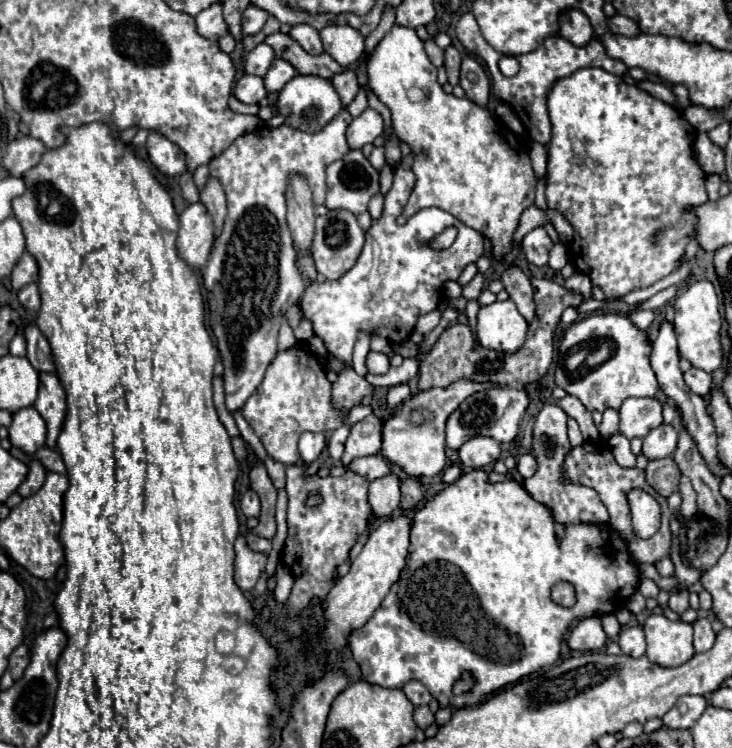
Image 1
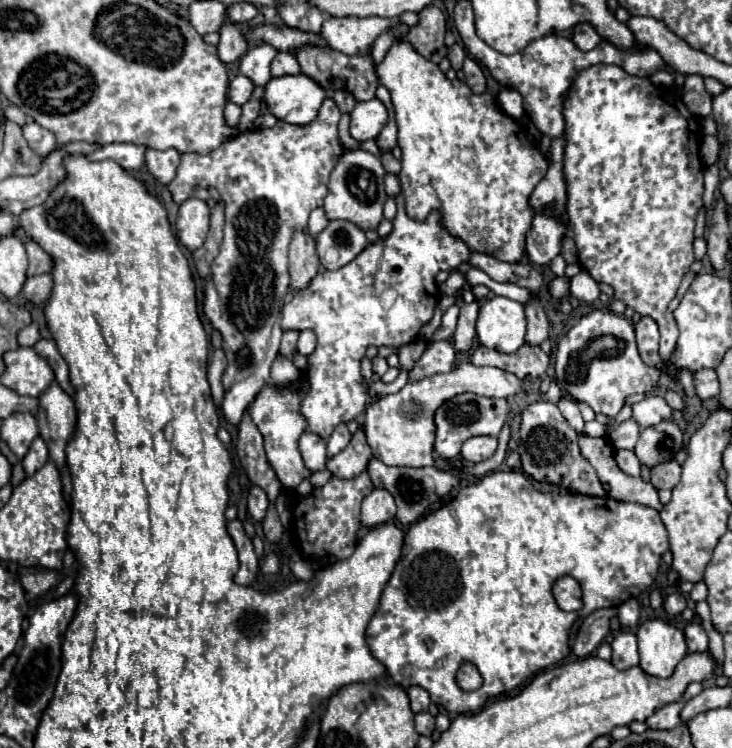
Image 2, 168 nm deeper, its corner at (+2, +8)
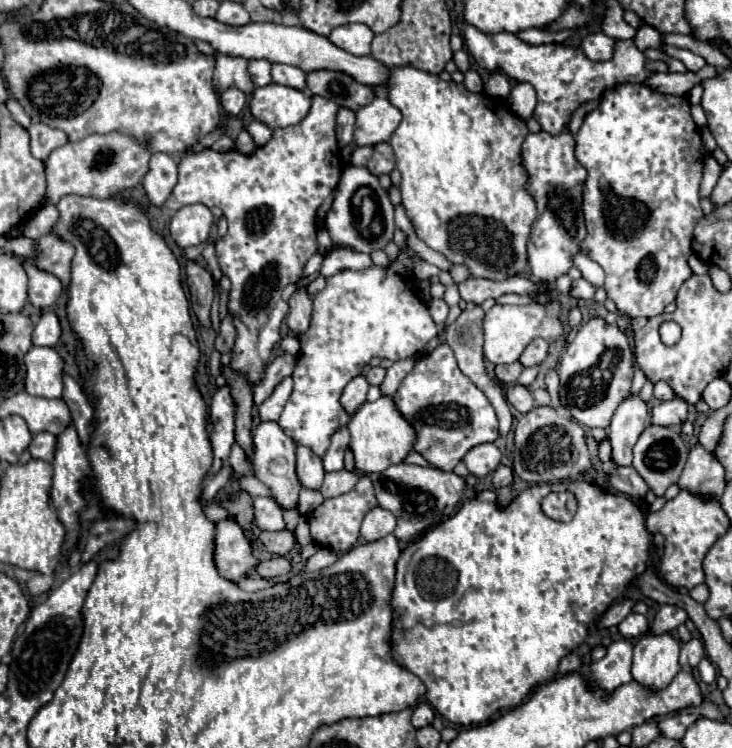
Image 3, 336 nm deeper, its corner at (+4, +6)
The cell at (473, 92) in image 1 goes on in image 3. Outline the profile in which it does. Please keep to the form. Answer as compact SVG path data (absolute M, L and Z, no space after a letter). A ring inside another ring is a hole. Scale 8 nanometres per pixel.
M468 70L466 74L464 74L466 78L464 78L464 84L466 84L466 88L468 90L472 90L472 92L482 92L482 80L480 80L480 76L474 72L474 70Z

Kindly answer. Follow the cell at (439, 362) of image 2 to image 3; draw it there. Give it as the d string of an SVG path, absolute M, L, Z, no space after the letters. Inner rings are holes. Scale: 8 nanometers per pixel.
M446 342L416 362L394 394L394 402L412 426L416 426L418 440L414 450L438 470L452 472L470 448L498 438L498 418L490 400L460 372L454 352Z

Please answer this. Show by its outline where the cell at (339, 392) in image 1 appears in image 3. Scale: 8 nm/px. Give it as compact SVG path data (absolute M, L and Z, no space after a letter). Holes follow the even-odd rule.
M400 248L398 258L388 268L374 264L364 270L342 270L330 276L326 286L316 292L310 326L298 334L302 350L292 374L294 392L278 420L296 444L304 444L324 456L332 434L350 420L340 404L340 396L344 386L361 374L362 366L374 356L392 360L410 358L438 334L438 326L428 314L426 304L410 288L414 258L418 258L414 250Z

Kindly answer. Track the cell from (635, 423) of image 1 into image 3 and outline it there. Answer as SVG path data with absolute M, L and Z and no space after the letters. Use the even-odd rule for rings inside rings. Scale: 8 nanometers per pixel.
M680 398L660 402L650 410L650 424L656 426L680 426L688 416L688 404Z

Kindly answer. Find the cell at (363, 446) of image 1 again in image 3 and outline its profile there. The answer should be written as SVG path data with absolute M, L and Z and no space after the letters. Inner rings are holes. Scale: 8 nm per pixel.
M336 470L336 472L326 472L324 478L324 486L320 488L320 492L324 494L324 498L332 498L332 496L340 496L346 494L348 490L352 490L356 486L356 482L360 480L360 472L358 470Z

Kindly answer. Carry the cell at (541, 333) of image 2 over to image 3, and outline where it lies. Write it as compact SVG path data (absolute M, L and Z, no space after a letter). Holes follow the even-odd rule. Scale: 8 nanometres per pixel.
M536 338L536 340L532 340L532 342L528 344L528 348L522 352L520 362L522 362L524 366L534 366L534 364L544 362L546 354L548 354L548 342L546 342L544 338Z

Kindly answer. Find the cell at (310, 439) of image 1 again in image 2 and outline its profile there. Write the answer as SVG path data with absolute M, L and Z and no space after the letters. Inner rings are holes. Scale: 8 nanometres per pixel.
M304 432L300 436L300 452L310 472L318 472L326 468L326 442L320 436L312 432Z

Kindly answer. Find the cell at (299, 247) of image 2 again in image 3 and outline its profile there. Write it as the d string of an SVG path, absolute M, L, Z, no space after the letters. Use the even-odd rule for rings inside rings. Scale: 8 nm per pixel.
M306 286L298 288L292 294L288 304L290 304L290 310L288 310L288 316L286 316L286 324L288 324L292 334L298 334L300 330L308 328L310 314L312 314L312 298L310 298Z

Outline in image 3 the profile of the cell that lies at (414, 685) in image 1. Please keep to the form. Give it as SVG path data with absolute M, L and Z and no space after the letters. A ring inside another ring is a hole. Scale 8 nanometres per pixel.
M420 702L412 712L414 728L422 728L422 726L432 724L432 718L434 718L434 710L432 710L432 706L428 702Z

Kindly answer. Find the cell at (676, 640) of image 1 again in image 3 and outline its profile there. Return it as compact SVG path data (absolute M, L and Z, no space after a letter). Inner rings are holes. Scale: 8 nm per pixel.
M644 634L634 646L632 676L650 690L666 688L680 672L680 644L670 634Z

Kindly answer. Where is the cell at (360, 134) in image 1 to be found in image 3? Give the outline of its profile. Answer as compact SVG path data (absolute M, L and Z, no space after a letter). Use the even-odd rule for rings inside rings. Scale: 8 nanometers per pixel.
M376 96L368 106L356 110L354 142L358 146L376 146L380 142L386 142L398 128L400 120L400 110L392 106L388 98Z

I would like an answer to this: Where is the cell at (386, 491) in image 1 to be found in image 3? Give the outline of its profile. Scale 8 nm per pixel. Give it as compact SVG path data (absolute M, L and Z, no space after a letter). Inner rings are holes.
M374 506L362 522L360 536L366 542L374 542L376 538L384 538L384 534L392 534L396 528L396 518L390 510L384 510L380 506Z

